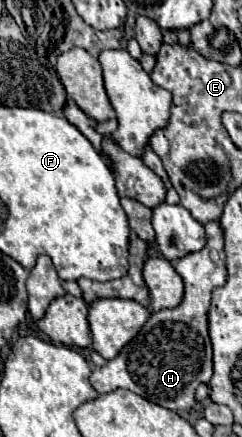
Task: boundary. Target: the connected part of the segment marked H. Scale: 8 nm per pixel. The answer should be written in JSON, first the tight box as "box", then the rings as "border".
{"box":[90,222,226,410],"border":[[[210,222],[206,228],[206,246],[200,252],[188,254],[174,262],[176,272],[182,276],[186,292],[180,306],[160,310],[150,316],[138,336],[128,342],[122,352],[102,368],[94,368],[90,384],[98,394],[112,392],[116,388],[132,390],[134,394],[160,404],[168,410],[190,410],[196,400],[194,392],[198,384],[212,378],[212,346],[208,338],[208,308],[214,288],[226,284],[224,266],[224,236],[218,222]]]}

